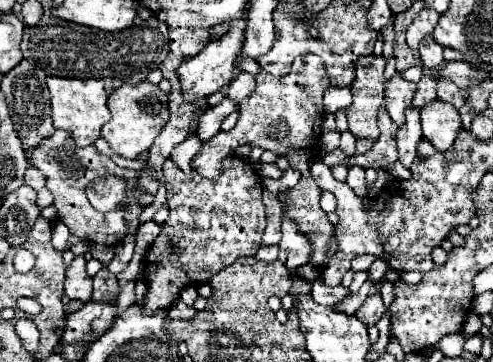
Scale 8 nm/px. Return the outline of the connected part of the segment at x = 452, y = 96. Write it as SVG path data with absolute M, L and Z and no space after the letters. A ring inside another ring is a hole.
M448 78L438 80L438 98L444 100L444 102L450 102L454 108L464 106L464 96L462 96L460 88Z

